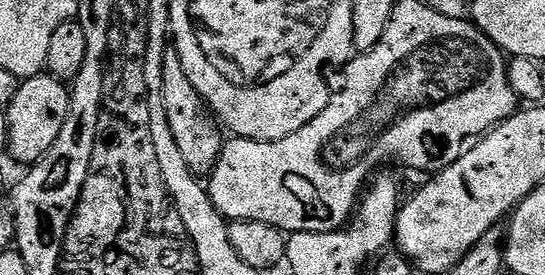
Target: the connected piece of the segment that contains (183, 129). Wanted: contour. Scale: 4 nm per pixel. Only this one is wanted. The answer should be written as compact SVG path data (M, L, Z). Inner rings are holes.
M173 49L163 52L161 93L169 129L173 133L173 141L177 141L177 149L181 149L181 157L185 157L185 165L196 177L210 176L223 152L225 131L207 102L201 97L201 93L193 89L193 81L185 77L185 69L181 69L181 57Z

